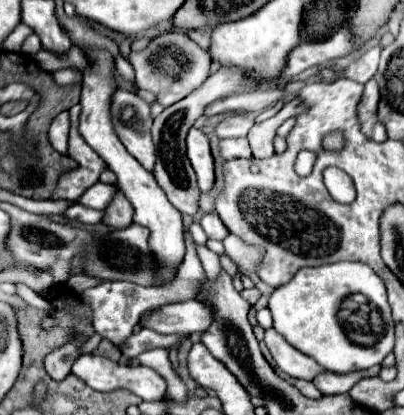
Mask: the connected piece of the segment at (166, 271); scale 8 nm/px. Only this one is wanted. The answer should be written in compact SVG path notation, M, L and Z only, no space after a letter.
M90 51L86 53L90 57L90 69L84 71L84 81L82 81L82 113L80 113L80 133L84 141L106 161L106 165L116 173L118 181L116 185L124 191L128 201L134 205L134 221L150 229L150 253L154 255L156 263L156 287L172 283L178 267L184 259L184 225L182 225L182 213L172 207L172 203L166 199L162 187L156 183L154 175L146 171L120 143L118 135L112 129L110 123L110 95L116 91L114 83L110 83L110 71L114 69L110 53L104 51Z

